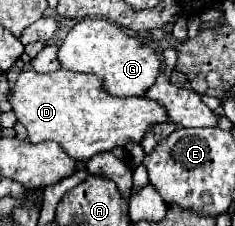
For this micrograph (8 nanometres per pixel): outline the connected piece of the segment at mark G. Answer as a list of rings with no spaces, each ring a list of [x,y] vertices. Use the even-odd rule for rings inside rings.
[[[95,18],[79,20],[69,30],[59,48],[59,62],[65,70],[103,78],[105,90],[115,96],[143,96],[155,84],[155,78],[161,72],[159,54],[151,46],[139,42],[139,38],[129,36],[121,26]]]

